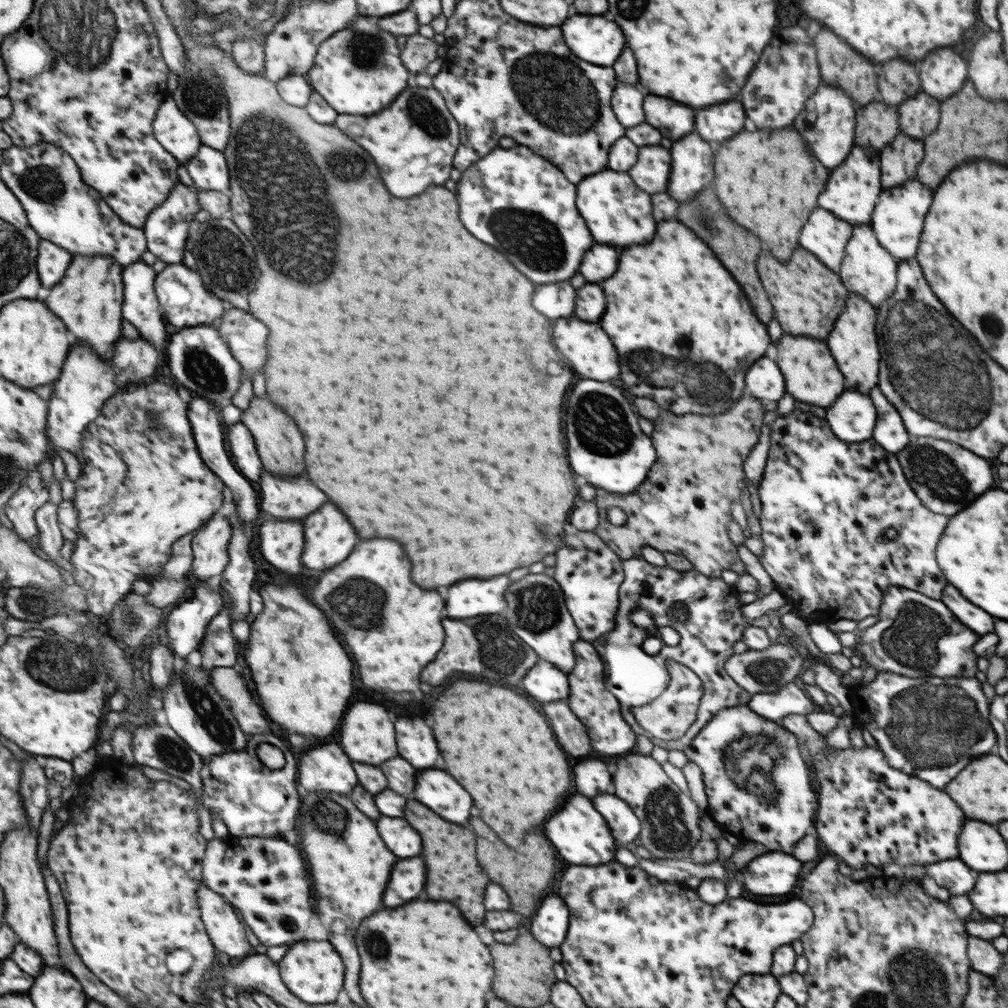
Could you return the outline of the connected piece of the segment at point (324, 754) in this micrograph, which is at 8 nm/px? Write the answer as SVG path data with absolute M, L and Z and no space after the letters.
M338 744L308 752L300 764L300 782L308 790L334 790L340 794L350 794L360 784L354 760Z

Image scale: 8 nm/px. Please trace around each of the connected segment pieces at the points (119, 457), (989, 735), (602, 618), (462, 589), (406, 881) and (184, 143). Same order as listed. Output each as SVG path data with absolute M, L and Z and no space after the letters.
M156 382L150 385L141 386L138 389L120 392L114 399L110 399L104 409L102 415L94 422L90 423L87 431L84 432L82 441L82 450L77 454L80 462L83 464L84 472L82 478L76 482L75 503L80 509L81 516L81 538L75 544L75 551L72 555L72 561L76 565L76 584L86 588L88 600L91 604L90 612L98 619L108 619L112 617L114 607L126 596L134 593L134 582L136 579L148 580L150 577L159 578L163 568L171 562L172 552L174 552L174 544L186 536L192 534L194 530L198 530L200 526L204 526L210 518L213 518L221 512L224 506L224 488L227 484L216 474L212 472L212 468L206 464L200 447L196 440L195 428L191 421L191 403L184 400L180 396L180 390L172 386Z
M879 672L867 685L853 692L856 725L866 729L884 753L888 764L900 772L916 776L934 788L944 788L976 756L988 754L996 746L996 733L988 722L988 700L976 677L908 678L894 672Z
M570 528L568 534L564 534L564 546L555 552L556 563L554 570L555 579L560 584L566 596L567 608L574 617L575 623L579 627L581 639L593 641L598 636L610 632L616 628L616 616L619 607L619 588L624 582L623 559L612 547L606 546L600 536L595 531L581 531Z
M494 576L490 580L462 580L452 588L438 590L448 596L448 618L460 620L478 614L498 614L504 610L504 592L508 586L508 576Z
M416 856L400 860L392 868L390 882L384 892L384 904L390 908L406 904L424 890L424 882L426 882L426 866L422 858Z
M174 98L160 107L155 120L155 133L158 140L183 164L194 159L204 145L199 125L179 107Z

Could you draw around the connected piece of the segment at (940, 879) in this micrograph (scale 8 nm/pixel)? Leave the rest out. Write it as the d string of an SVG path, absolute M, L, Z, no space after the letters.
M956 858L929 864L925 876L932 878L938 886L945 888L952 896L970 893L976 883L975 872L962 860Z

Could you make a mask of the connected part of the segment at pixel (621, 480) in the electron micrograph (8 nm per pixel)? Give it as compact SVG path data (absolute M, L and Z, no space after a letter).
M580 380L576 388L572 388L568 398L568 440L572 440L572 468L576 474L584 476L586 482L618 494L630 494L644 483L648 470L656 462L656 449L652 439L646 438L638 426L638 416L622 394L620 388L614 388L607 382L596 380Z

